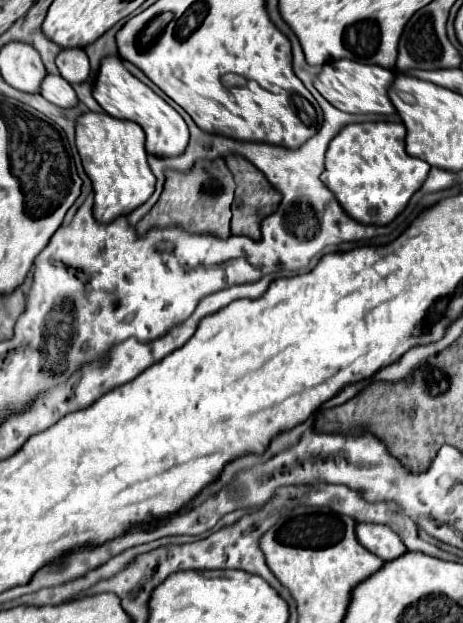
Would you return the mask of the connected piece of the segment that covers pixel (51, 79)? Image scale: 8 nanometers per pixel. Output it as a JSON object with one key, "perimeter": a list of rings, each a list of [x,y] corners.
{"perimeter":[[[47,75],[41,83],[41,95],[61,109],[69,109],[79,103],[73,87],[61,75]]]}

